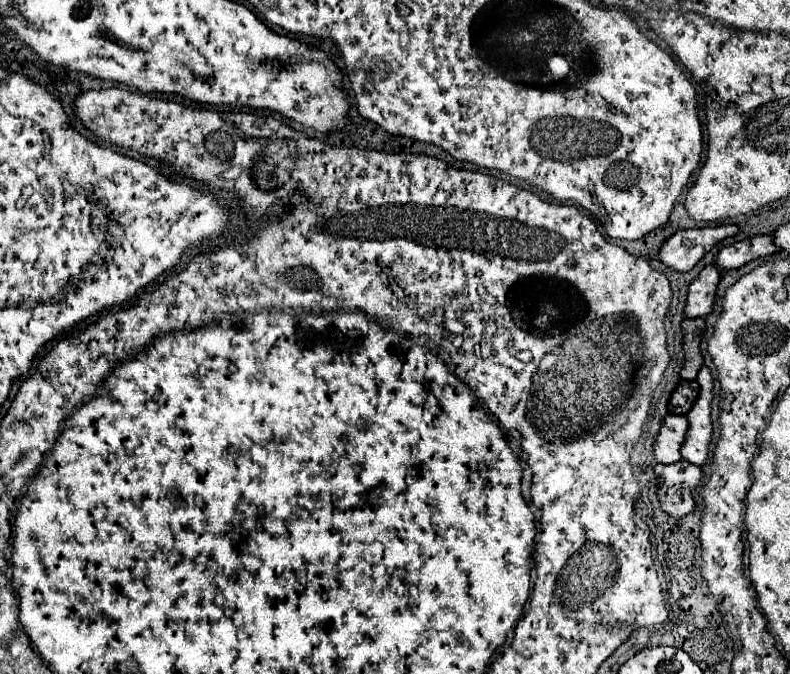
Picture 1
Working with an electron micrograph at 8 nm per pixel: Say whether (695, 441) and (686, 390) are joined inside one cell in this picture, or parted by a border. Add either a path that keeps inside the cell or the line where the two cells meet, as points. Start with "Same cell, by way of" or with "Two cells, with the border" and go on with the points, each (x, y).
Two cells, with the border (687, 416), (699, 396), (700, 385), (696, 380)

